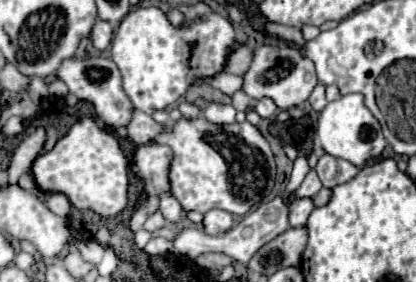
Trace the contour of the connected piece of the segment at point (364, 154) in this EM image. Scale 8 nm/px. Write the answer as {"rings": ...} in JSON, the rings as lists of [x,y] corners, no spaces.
{"rings":[[[360,93],[342,95],[340,99],[328,103],[318,119],[318,139],[324,147],[324,151],[332,157],[346,159],[354,163],[356,167],[362,167],[366,161],[380,157],[380,153],[386,147],[386,139],[382,135],[378,119],[370,113],[370,109],[364,105],[364,97]]]}

